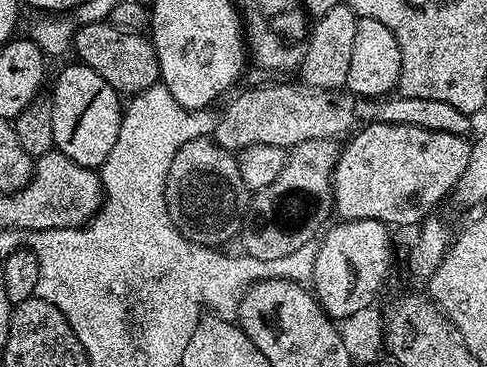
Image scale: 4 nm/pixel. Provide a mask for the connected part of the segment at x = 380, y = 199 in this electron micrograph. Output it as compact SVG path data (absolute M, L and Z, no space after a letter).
M368 123L342 144L331 178L333 211L340 220L380 219L382 223L411 227L423 222L443 198L450 196L469 163L471 143L453 133L437 133L413 125Z

